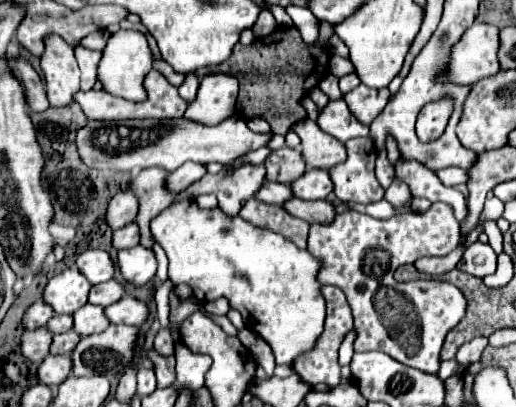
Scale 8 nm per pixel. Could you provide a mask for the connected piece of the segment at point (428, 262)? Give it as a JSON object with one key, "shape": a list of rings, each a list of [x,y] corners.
{"shape":[[[462,235],[462,241],[460,245],[446,257],[422,257],[422,261],[416,261],[414,265],[418,267],[418,271],[422,273],[428,273],[428,275],[442,275],[442,273],[448,273],[450,269],[454,269],[458,265],[458,261],[462,259],[462,253],[466,251],[464,249],[464,243],[466,243],[466,235]]]}

